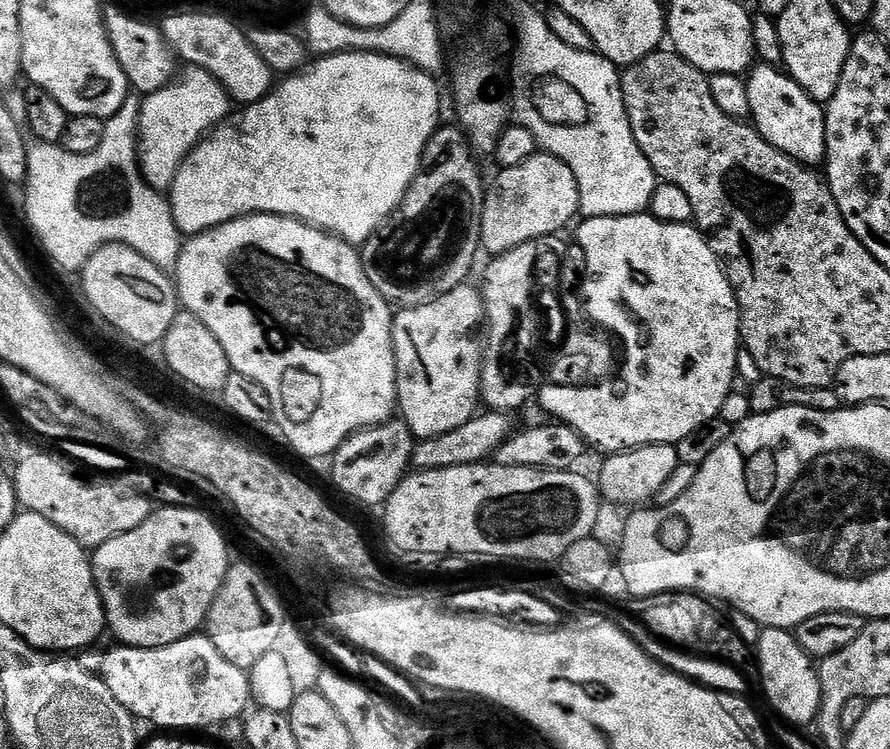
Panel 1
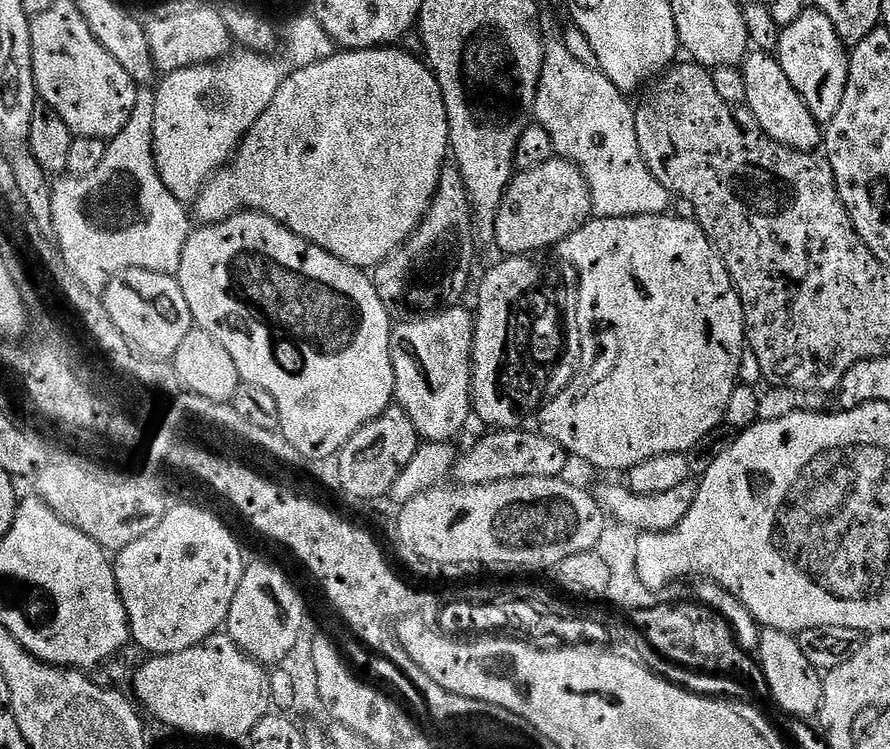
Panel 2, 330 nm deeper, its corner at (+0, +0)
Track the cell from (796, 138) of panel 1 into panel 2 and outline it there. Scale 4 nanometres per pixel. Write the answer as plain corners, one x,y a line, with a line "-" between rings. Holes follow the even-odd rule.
752,50
744,57
742,71
745,78
746,107
752,111
764,133
782,146
803,152
817,151
822,144
821,121
810,114
806,102
802,102
802,94
798,94
790,78
786,78
786,70
782,70
779,59
771,52

